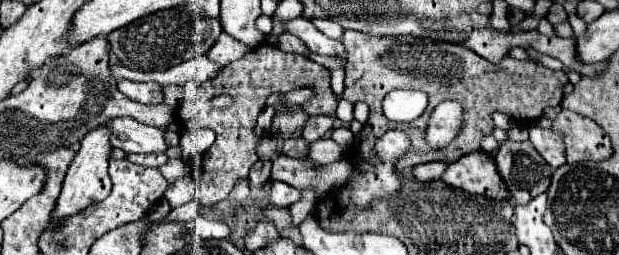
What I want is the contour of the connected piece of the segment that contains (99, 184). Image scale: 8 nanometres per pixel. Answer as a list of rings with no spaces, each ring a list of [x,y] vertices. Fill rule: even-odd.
[[[100,126],[92,132],[88,132],[82,140],[82,146],[74,158],[74,162],[70,164],[66,178],[64,178],[64,186],[62,186],[62,194],[58,198],[56,210],[54,210],[54,220],[56,218],[64,218],[70,214],[80,212],[82,208],[104,200],[110,190],[112,190],[112,182],[110,182],[110,174],[108,174],[108,160],[110,160],[110,130],[106,130],[106,126]]]

